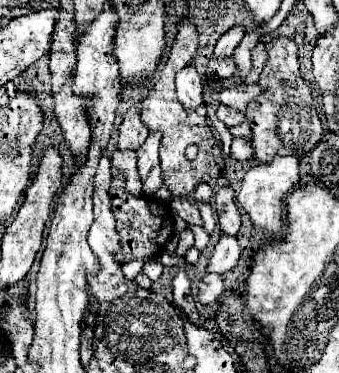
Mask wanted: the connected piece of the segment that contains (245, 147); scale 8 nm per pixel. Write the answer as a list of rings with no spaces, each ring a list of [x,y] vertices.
[[[246,138],[234,140],[234,142],[232,142],[232,158],[238,160],[238,162],[252,160],[252,158],[254,158],[254,150],[252,150],[252,146],[250,146],[250,140],[246,140]]]

